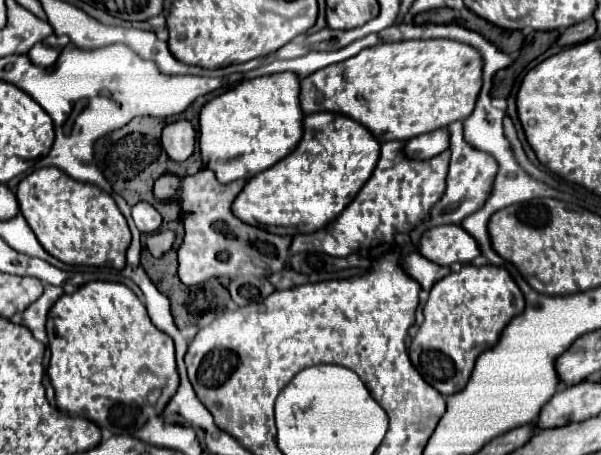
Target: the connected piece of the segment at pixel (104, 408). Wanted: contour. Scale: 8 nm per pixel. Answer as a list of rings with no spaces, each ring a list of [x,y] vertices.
[[[87,282],[85,286],[77,288],[73,294],[63,294],[55,306],[51,308],[51,324],[47,320],[47,336],[49,336],[49,350],[51,350],[51,360],[49,360],[49,378],[51,378],[51,384],[55,388],[55,400],[57,400],[57,406],[59,410],[67,412],[67,414],[73,414],[73,416],[81,416],[81,418],[87,418],[95,424],[99,424],[103,430],[109,430],[113,434],[135,434],[137,430],[141,430],[147,420],[151,416],[159,416],[163,414],[165,406],[169,404],[169,398],[177,392],[179,388],[179,374],[177,374],[177,364],[175,364],[175,346],[173,346],[173,340],[171,336],[163,334],[159,328],[155,328],[147,316],[147,310],[143,306],[143,302],[135,296],[135,292],[131,292],[125,284],[119,284],[119,282]]]

